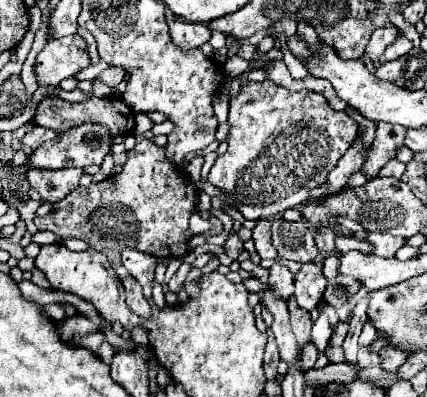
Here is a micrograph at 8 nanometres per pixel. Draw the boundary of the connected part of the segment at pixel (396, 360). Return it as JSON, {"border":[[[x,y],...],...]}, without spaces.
{"border":[[[387,346],[387,348],[379,350],[379,356],[381,356],[381,368],[387,370],[387,372],[395,372],[407,360],[409,354],[403,352],[403,350],[399,350],[399,348]]]}

